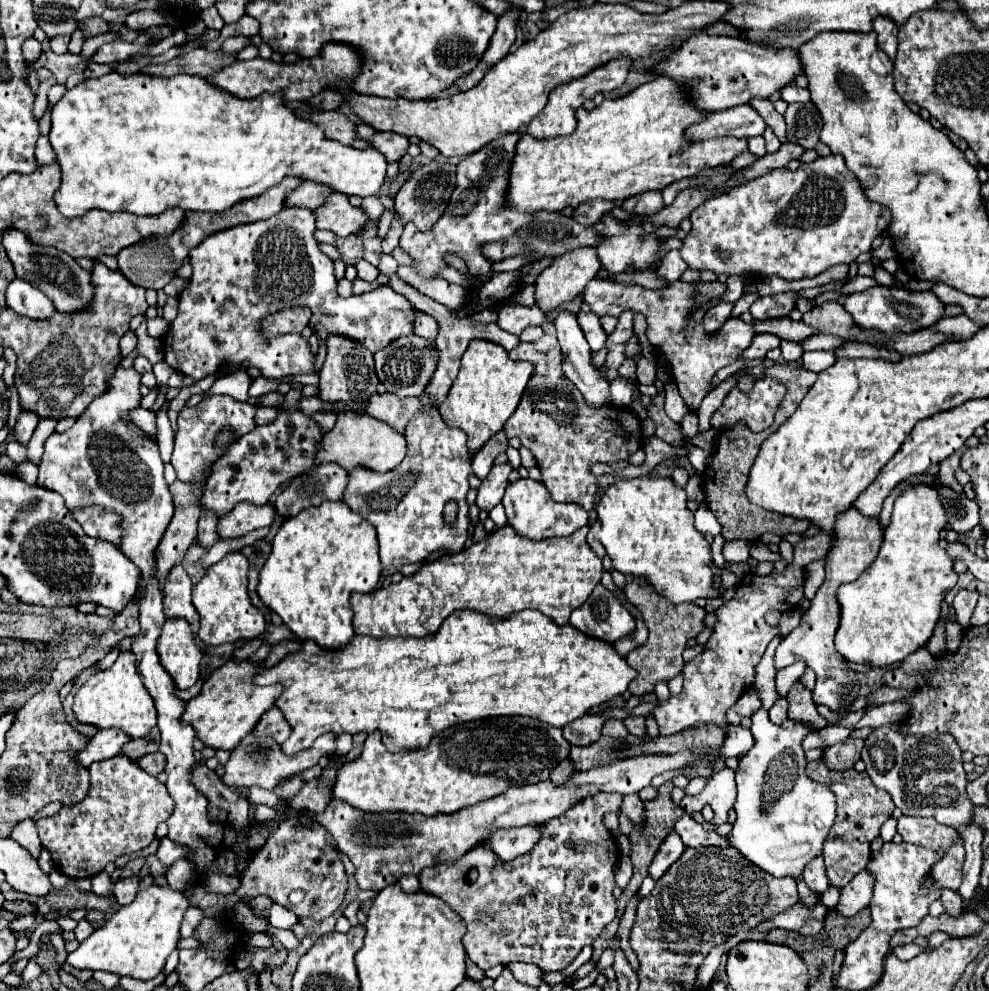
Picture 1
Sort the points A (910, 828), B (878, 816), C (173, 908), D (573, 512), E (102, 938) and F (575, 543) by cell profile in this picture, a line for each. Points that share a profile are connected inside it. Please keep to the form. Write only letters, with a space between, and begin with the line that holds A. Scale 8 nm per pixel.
A
B
C E
D
F

